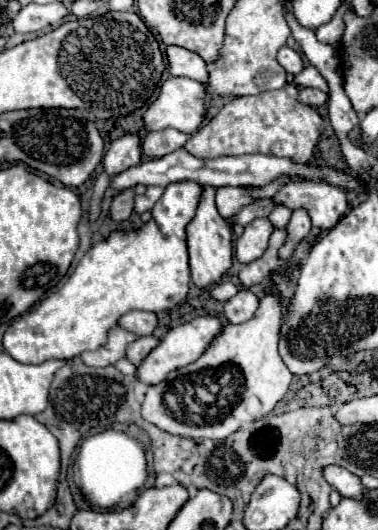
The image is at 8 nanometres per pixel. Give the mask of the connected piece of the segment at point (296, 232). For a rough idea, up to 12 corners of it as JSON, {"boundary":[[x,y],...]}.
{"boundary":[[295,210],[287,224],[281,258],[289,258],[293,248],[311,230],[309,212]]}

